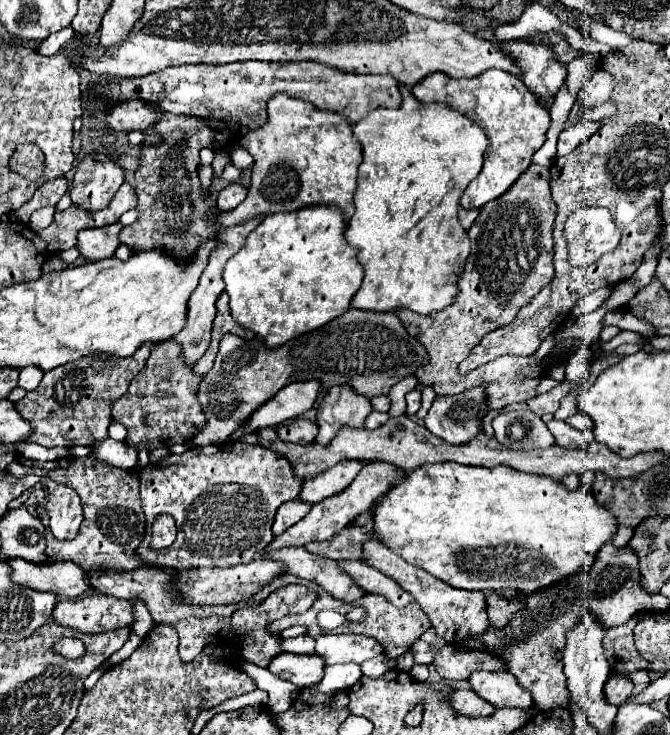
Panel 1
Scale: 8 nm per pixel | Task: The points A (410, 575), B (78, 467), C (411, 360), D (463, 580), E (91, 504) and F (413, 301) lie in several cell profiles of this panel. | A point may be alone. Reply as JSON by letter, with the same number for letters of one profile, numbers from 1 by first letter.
{"A":1,"B":2,"C":3,"D":4,"E":2,"F":5}

